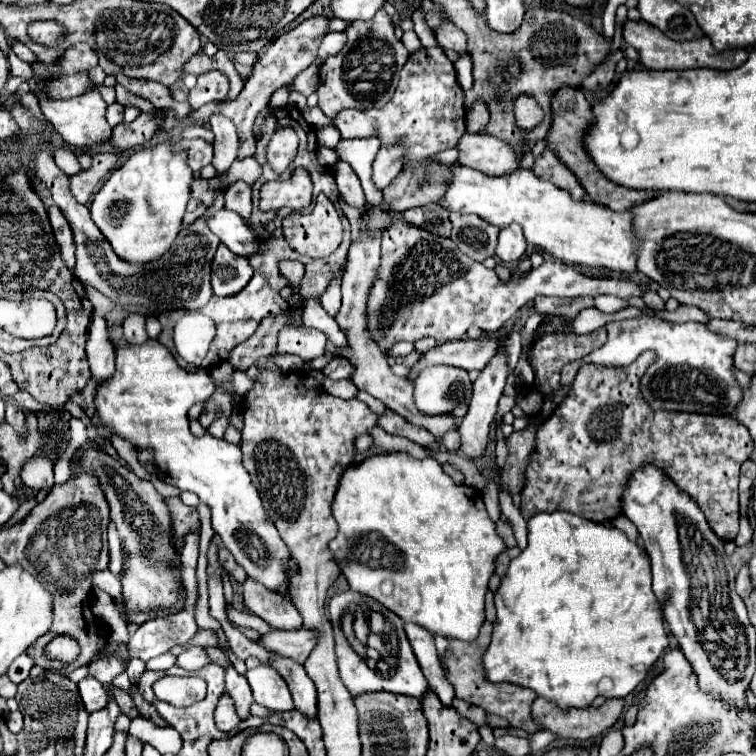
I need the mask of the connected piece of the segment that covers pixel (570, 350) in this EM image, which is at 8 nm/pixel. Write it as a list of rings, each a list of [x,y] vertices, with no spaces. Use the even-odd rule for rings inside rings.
[[[600,327],[592,331],[590,335],[574,335],[574,333],[560,333],[556,335],[544,335],[540,341],[532,343],[532,347],[526,351],[530,363],[534,363],[536,369],[536,387],[544,395],[550,395],[558,383],[560,383],[560,371],[566,361],[582,359],[582,355],[588,355],[592,349],[598,349],[606,343],[606,329]]]

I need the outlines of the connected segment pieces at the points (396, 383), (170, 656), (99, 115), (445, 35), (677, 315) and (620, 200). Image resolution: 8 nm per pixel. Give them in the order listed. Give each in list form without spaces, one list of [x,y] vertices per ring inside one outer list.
[[[358,219],[358,225],[360,225],[360,239],[354,241],[350,245],[350,251],[348,251],[348,265],[346,265],[346,271],[342,277],[342,307],[336,315],[336,323],[340,325],[340,331],[346,335],[348,345],[344,349],[336,349],[336,345],[328,339],[326,353],[332,353],[334,357],[344,357],[354,365],[354,373],[350,375],[350,381],[358,387],[358,391],[370,393],[372,397],[380,399],[388,409],[406,417],[414,425],[428,429],[436,439],[442,439],[446,431],[458,429],[454,417],[450,413],[442,415],[442,417],[430,417],[426,413],[418,413],[418,409],[414,405],[414,397],[412,397],[414,395],[414,383],[408,379],[396,377],[390,371],[386,355],[378,349],[378,345],[374,345],[374,341],[370,341],[370,333],[366,333],[366,301],[368,301],[370,285],[374,285],[378,265],[380,265],[380,237],[382,235],[370,233],[362,219]]]
[[[168,651],[168,653],[160,655],[160,657],[150,659],[150,661],[146,663],[146,669],[152,669],[152,671],[166,671],[166,669],[170,669],[170,667],[174,665],[174,661],[176,661],[176,655],[174,655],[172,651]]]
[[[32,77],[32,79],[28,79],[28,85],[30,85],[30,91],[36,95],[36,99],[40,103],[40,111],[42,111],[44,119],[64,139],[64,143],[84,149],[84,147],[102,145],[110,139],[112,127],[108,125],[108,121],[104,117],[106,115],[106,103],[104,103],[98,89],[88,89],[86,93],[72,97],[72,99],[50,99],[50,97],[46,97],[46,79]]]
[[[454,23],[442,25],[442,29],[438,29],[438,33],[436,33],[436,39],[438,39],[438,43],[440,43],[444,49],[452,49],[452,51],[456,51],[460,57],[462,57],[462,55],[468,55],[468,37],[466,37],[466,33],[462,33],[462,29],[458,29]]]
[[[680,305],[676,311],[650,311],[650,315],[660,315],[666,321],[674,321],[674,323],[684,323],[684,321],[696,321],[696,323],[708,323],[710,317],[708,313],[702,313],[702,309],[698,307],[686,307]]]
[[[564,87],[558,93],[554,93],[552,115],[554,115],[554,121],[552,121],[552,129],[546,137],[546,143],[574,171],[574,175],[578,177],[578,181],[582,183],[582,187],[586,189],[588,197],[594,203],[602,203],[602,205],[610,207],[612,211],[628,211],[634,205],[640,205],[642,201],[648,201],[650,197],[658,195],[658,193],[638,193],[634,189],[622,189],[620,185],[614,185],[612,181],[606,181],[606,177],[602,177],[602,173],[598,173],[598,169],[594,173],[594,161],[590,161],[590,157],[586,157],[586,149],[582,149],[582,137],[586,135],[586,129],[594,123],[594,115],[592,115],[592,103],[584,97],[584,93],[580,89]]]

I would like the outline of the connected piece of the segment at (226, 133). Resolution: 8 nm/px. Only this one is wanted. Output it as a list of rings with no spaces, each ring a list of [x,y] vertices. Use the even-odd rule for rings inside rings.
[[[212,115],[210,117],[212,133],[214,133],[214,161],[212,165],[216,167],[216,173],[222,175],[230,169],[232,161],[236,159],[238,153],[238,135],[234,129],[234,123],[222,115]]]

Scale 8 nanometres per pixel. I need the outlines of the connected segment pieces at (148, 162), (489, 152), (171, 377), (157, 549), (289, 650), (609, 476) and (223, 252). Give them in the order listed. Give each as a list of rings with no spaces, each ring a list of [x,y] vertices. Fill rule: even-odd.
[[[170,143],[132,151],[126,163],[114,169],[110,179],[92,197],[92,219],[118,257],[136,265],[146,265],[172,247],[190,199],[190,181],[192,171],[186,163],[186,155],[174,155]]]
[[[464,133],[460,143],[458,163],[478,169],[490,177],[500,177],[520,169],[520,161],[514,149],[502,139],[484,133]]]
[[[148,339],[141,345],[126,345],[118,347],[116,351],[116,365],[114,377],[102,385],[100,391],[100,403],[98,403],[98,419],[102,425],[110,431],[120,433],[124,439],[128,439],[138,451],[144,447],[154,449],[158,475],[162,481],[176,485],[180,491],[192,491],[200,497],[202,503],[206,503],[212,511],[212,527],[220,535],[224,547],[234,555],[234,559],[246,569],[248,577],[254,581],[262,583],[270,591],[280,591],[290,587],[290,577],[288,577],[288,559],[290,559],[290,549],[286,543],[280,539],[274,523],[270,521],[266,509],[262,507],[262,499],[252,485],[252,477],[242,465],[242,451],[238,445],[232,445],[224,439],[214,439],[210,433],[204,437],[194,437],[190,433],[190,423],[188,423],[188,409],[198,403],[206,401],[214,393],[214,383],[210,375],[204,369],[198,369],[194,373],[184,371],[172,353],[158,343],[156,339]]]
[[[102,449],[78,451],[80,473],[92,473],[100,479],[102,491],[110,503],[110,519],[118,527],[122,549],[126,551],[122,573],[122,605],[128,611],[148,607],[170,607],[178,599],[180,583],[180,555],[172,545],[172,519],[164,503],[150,481],[138,479],[120,459],[112,459]]]
[[[300,627],[300,629],[292,629],[292,631],[280,631],[280,629],[270,629],[270,633],[260,637],[260,645],[264,649],[270,649],[274,653],[286,655],[298,663],[304,663],[306,657],[310,655],[310,651],[314,649],[314,641],[316,641],[316,633],[312,629]]]
[[[654,351],[642,353],[634,363],[626,367],[600,367],[584,365],[568,393],[568,397],[554,409],[554,413],[540,425],[536,435],[536,449],[526,469],[526,485],[522,489],[522,517],[530,519],[542,511],[570,511],[590,521],[602,523],[620,515],[620,497],[628,477],[640,465],[652,463],[698,501],[712,531],[722,541],[732,541],[738,535],[738,477],[740,465],[750,457],[754,441],[744,425],[734,417],[698,415],[698,413],[670,413],[652,411],[642,401],[640,379],[642,373],[654,363]]]
[[[218,245],[212,261],[212,289],[218,297],[230,297],[242,291],[254,274],[246,257],[232,255],[226,245]]]

